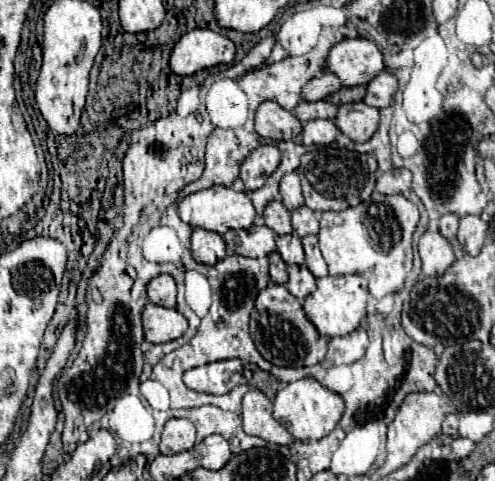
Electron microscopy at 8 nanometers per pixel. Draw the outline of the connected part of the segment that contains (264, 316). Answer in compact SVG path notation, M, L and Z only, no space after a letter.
M270 283L256 297L254 311L250 315L250 335L260 355L278 367L310 367L326 357L328 341L320 337L316 327L306 319L302 303L288 293L284 285Z

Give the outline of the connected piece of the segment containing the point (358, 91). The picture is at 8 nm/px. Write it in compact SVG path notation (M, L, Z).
M356 85L356 87L342 87L340 91L328 95L326 99L334 105L342 105L342 103L352 103L352 101L360 101L366 93L364 85Z

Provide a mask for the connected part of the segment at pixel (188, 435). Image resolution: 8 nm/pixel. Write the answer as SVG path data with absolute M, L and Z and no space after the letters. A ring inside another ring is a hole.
M170 419L162 431L160 453L174 455L174 453L192 449L194 439L196 439L196 429L188 419Z

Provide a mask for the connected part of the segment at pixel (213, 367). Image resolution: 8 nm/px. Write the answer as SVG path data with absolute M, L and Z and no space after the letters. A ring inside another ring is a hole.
M228 359L194 367L184 373L184 383L192 391L224 395L242 383L242 361Z

